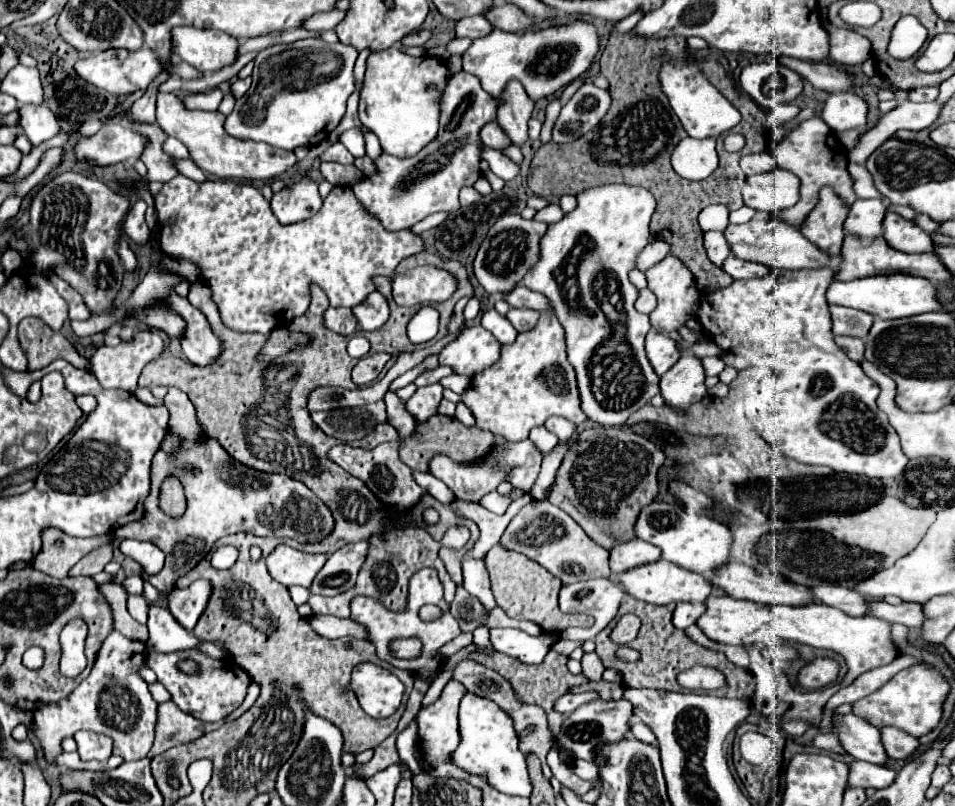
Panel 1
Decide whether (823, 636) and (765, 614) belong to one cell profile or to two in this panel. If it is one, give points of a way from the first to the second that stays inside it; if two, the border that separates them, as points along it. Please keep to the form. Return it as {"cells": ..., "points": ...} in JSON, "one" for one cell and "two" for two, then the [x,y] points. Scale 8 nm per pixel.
{"cells":"one","points":[[806,636]]}

